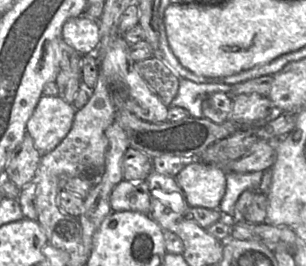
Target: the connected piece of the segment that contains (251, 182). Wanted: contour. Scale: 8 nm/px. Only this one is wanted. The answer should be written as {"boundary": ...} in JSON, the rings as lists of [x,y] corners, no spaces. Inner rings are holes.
{"boundary":[[[263,171],[226,173],[226,191],[218,208],[222,214],[233,216],[236,202],[243,191],[259,192],[262,176]]]}

